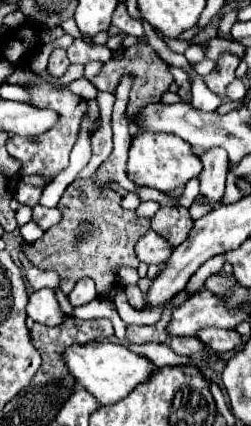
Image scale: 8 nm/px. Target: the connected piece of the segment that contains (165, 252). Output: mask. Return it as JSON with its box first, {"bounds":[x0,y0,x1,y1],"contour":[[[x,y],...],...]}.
{"bounds":[136,230,174,268],"contour":[[[150,230],[146,232],[146,236],[142,236],[142,240],[138,240],[136,248],[136,256],[140,262],[146,264],[158,264],[160,268],[164,268],[166,260],[170,260],[170,252],[174,250],[162,236],[158,236],[158,232]]]}

